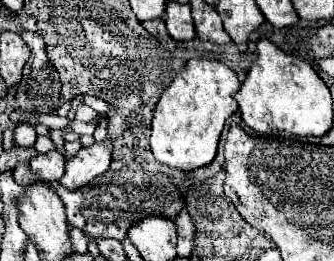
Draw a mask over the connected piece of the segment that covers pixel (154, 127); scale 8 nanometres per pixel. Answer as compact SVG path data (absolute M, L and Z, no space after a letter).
M191 58L163 90L151 124L151 150L161 164L177 170L207 166L217 152L225 120L237 110L233 94L241 86L237 74L219 60Z

